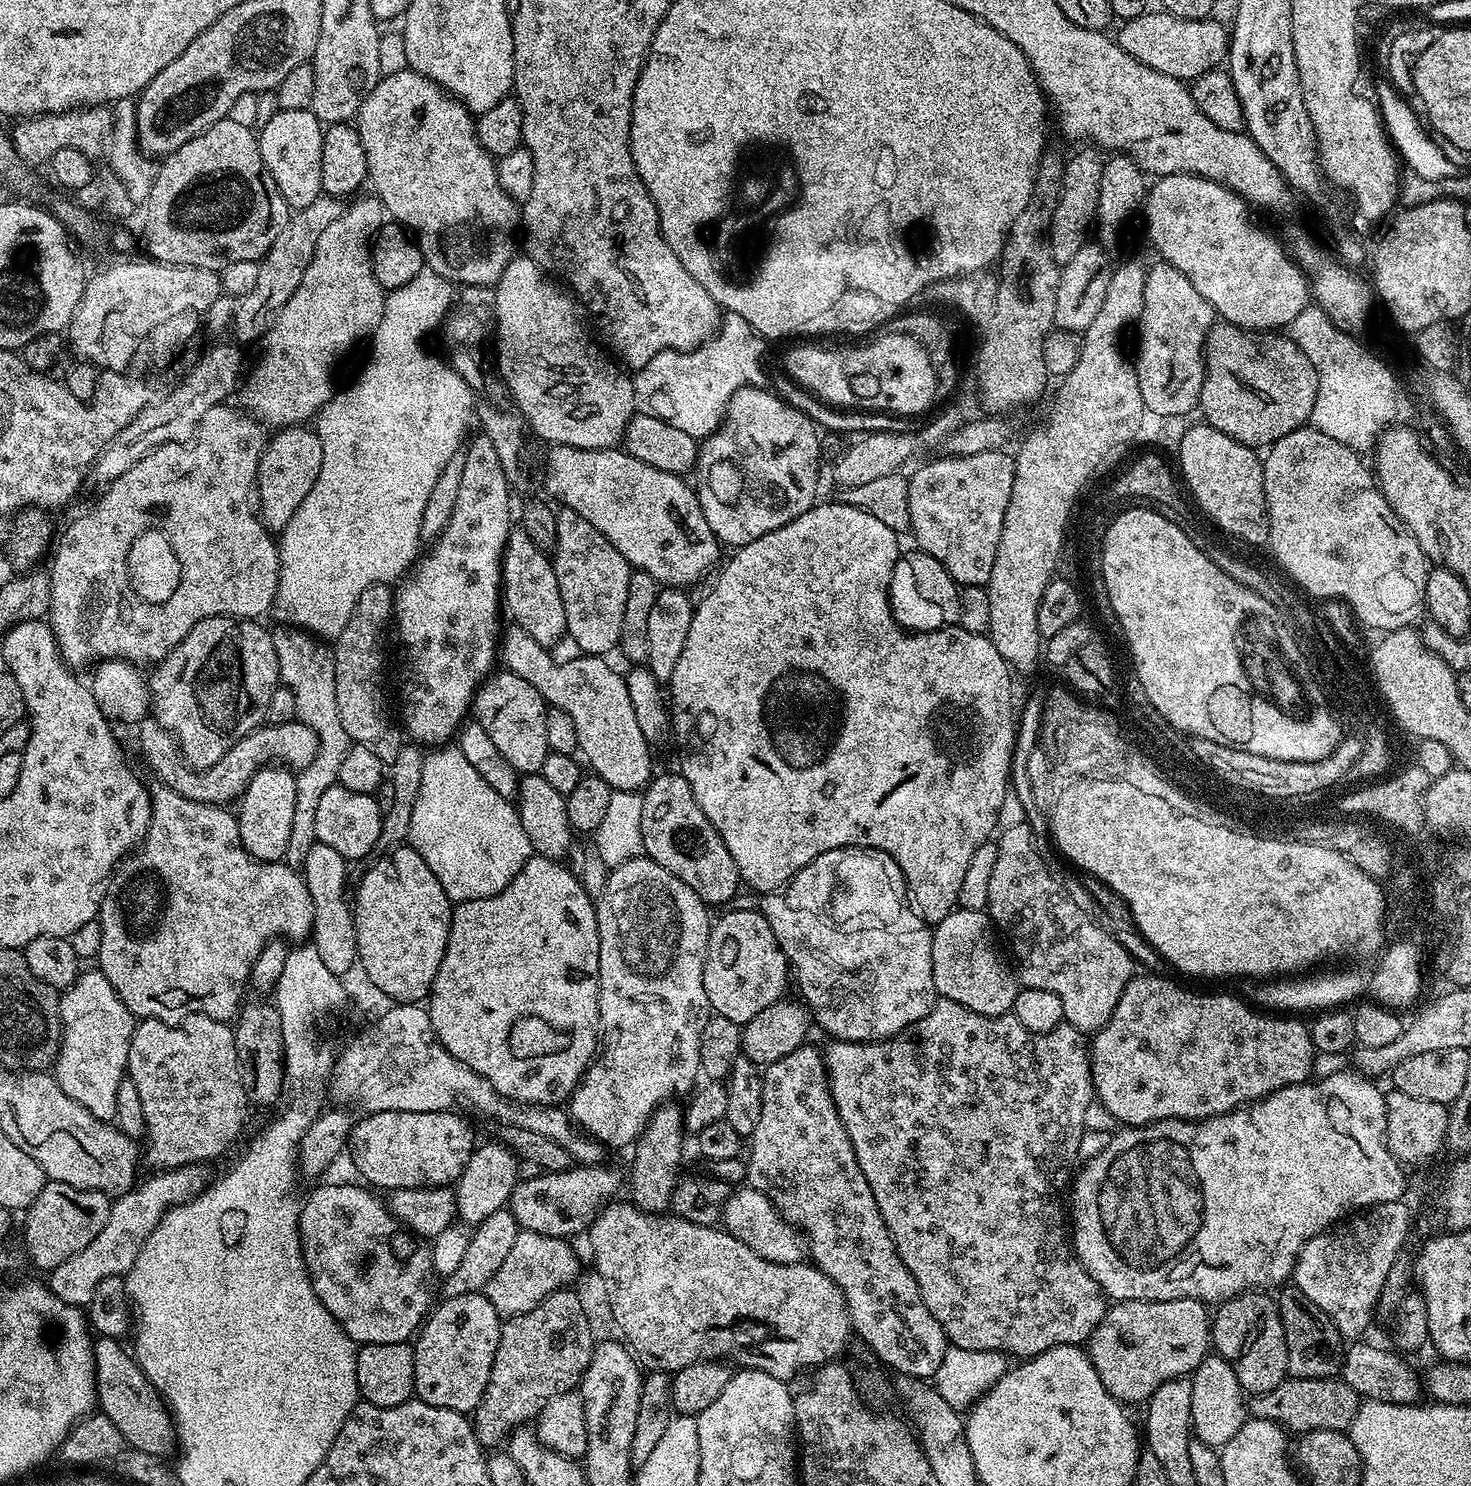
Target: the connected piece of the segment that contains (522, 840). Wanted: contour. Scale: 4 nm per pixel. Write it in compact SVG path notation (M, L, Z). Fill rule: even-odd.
M448 744L434 751L431 751L424 759L424 766L422 770L422 780L420 782L420 790L412 810L412 818L410 820L410 828L408 834L408 844L416 853L422 856L423 861L426 862L430 870L434 872L434 876L438 878L438 882L445 890L448 899L454 904L462 901L476 901L482 898L492 897L496 893L500 893L510 881L513 880L518 874L518 870L525 865L526 861L534 854L530 846L530 840L526 835L526 830L522 827L522 822L519 814L519 809L509 800L502 798L500 794L495 793L486 780L482 778L478 770L470 765L462 755L460 748L454 744Z

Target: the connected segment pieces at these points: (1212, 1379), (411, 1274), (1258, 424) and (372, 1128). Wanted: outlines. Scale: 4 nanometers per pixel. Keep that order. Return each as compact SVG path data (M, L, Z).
M1208 1354L1191 1374L1190 1379L1192 1381L1190 1414L1195 1439L1219 1450L1226 1442L1230 1442L1230 1438L1234 1438L1234 1434L1238 1434L1238 1430L1245 1422L1246 1393L1240 1387L1230 1362L1219 1354Z
M324 1184L321 1188L314 1189L309 1194L308 1201L306 1199L303 1201L300 1210L300 1249L304 1251L304 1265L308 1268L308 1277L312 1280L314 1294L318 1294L318 1298L326 1306L326 1310L330 1310L330 1314L334 1314L334 1318L343 1326L351 1340L355 1340L357 1345L403 1344L411 1341L419 1333L426 1317L429 1315L430 1305L433 1303L432 1296L428 1293L428 1274L430 1275L433 1271L432 1254L423 1243L408 1238L408 1241L404 1244L404 1253L401 1254L399 1260L396 1257L395 1250L392 1249L392 1239L396 1236L398 1225L392 1219L387 1203L381 1197L379 1200L375 1196L375 1194L377 1195L375 1191L369 1190L367 1187L364 1188L359 1188L356 1184Z
M1228 320L1213 323L1204 339L1204 381L1199 411L1211 426L1253 450L1264 450L1278 438L1286 438L1296 428L1305 427L1312 419L1314 398L1318 398L1318 374L1292 341L1291 335L1276 330L1243 328Z
M449 1110L447 1112L374 1112L357 1119L352 1126L352 1134L348 1138L346 1145L347 1151L352 1151L352 1160L356 1163L356 1168L369 1180L369 1185L375 1186L377 1189L391 1190L393 1188L443 1188L445 1186L455 1185L459 1180L460 1175L466 1170L466 1162L470 1162L472 1157L472 1149L474 1141L472 1141L472 1128L460 1116L455 1116L455 1111Z

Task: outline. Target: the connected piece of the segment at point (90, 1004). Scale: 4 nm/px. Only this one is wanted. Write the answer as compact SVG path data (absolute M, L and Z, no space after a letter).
M99 970L81 971L76 981L60 996L60 1052L56 1056L54 1075L61 1090L74 1098L74 1102L90 1110L94 1118L115 1121L118 1086L126 1079L128 1055L137 1023L137 1017L133 1016L122 998L118 998L114 986L110 986L104 973Z

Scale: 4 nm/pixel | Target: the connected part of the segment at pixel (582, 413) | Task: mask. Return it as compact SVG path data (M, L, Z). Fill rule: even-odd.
M526 254L513 255L512 261L508 263L506 270L502 270L500 279L496 281L494 285L494 291L496 291L496 364L500 367L500 370L498 370L499 379L503 381L511 403L515 405L517 411L524 417L527 427L531 429L531 431L533 428L542 439L549 440L547 442L549 445L565 444L566 446L581 448L582 450L616 448L624 439L626 426L638 412L636 386L633 377L629 375L615 359L612 359L613 361L607 360L602 353L596 352L595 346L592 345L591 338L588 337L586 333L580 332L580 312L582 316L581 305L577 303L563 287L560 287L561 289L555 288L551 282L553 283L546 275L544 269L538 267Z

